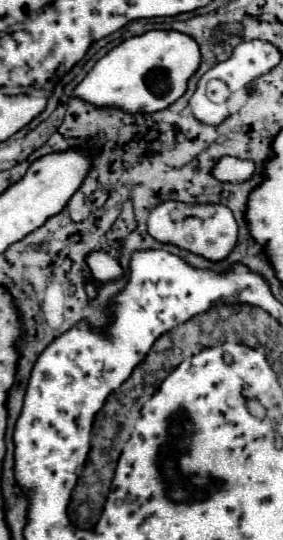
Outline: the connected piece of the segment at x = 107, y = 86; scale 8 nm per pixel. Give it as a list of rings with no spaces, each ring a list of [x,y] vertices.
[[[150,30],[132,36],[100,58],[76,86],[76,96],[96,106],[116,106],[126,112],[158,112],[176,102],[200,66],[200,46],[176,30]]]

